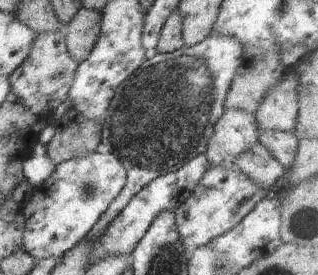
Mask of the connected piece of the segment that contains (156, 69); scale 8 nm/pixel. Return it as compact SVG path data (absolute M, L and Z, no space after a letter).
M209 35L203 42L171 53L157 53L116 88L102 122L101 142L111 145L113 156L126 172L125 186L85 240L98 239L119 212L149 181L175 172L182 163L204 154L214 123L223 116L225 99L237 68L245 58L243 46L233 36Z

